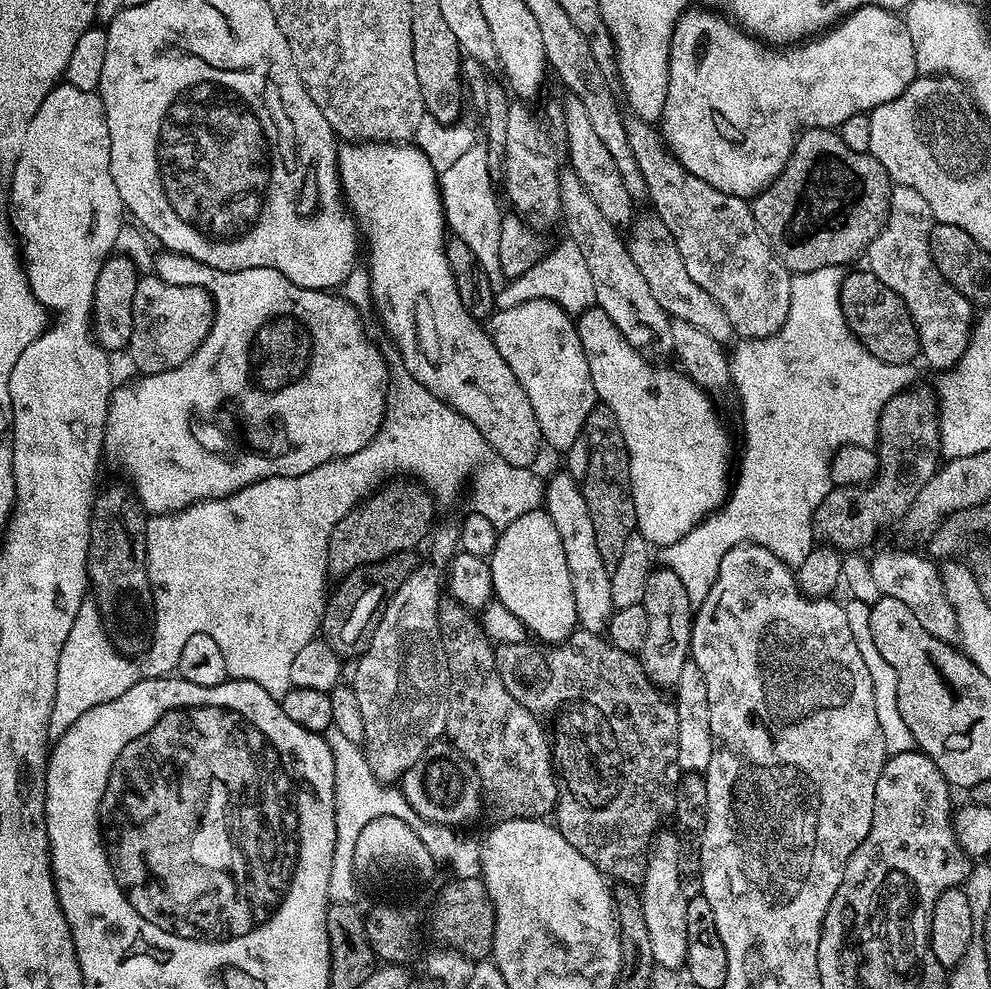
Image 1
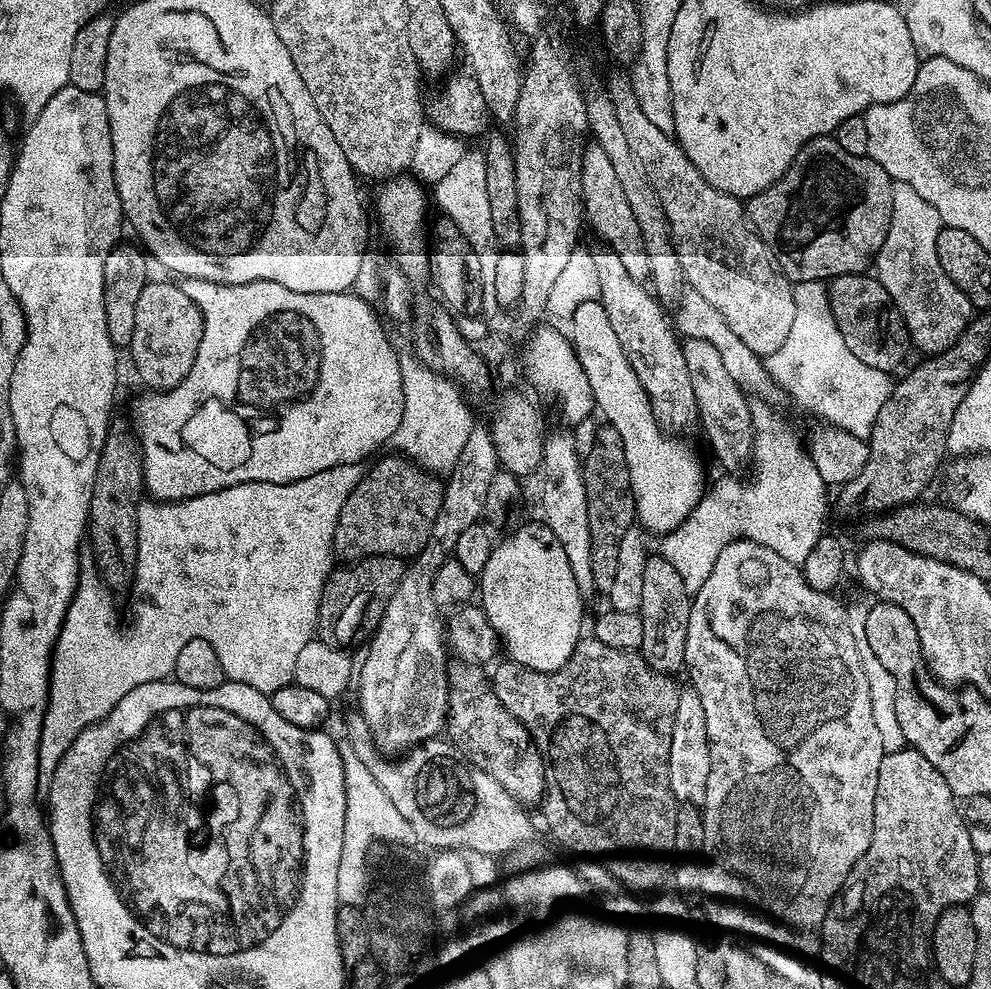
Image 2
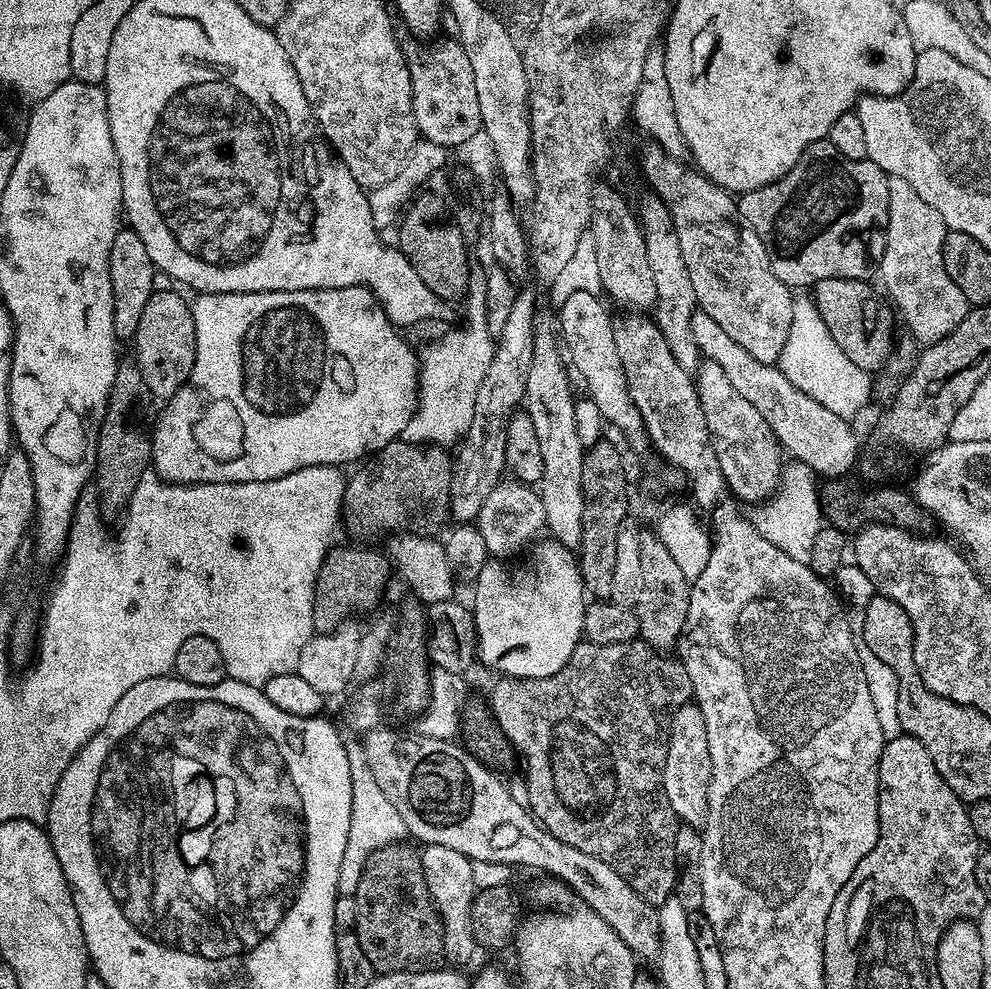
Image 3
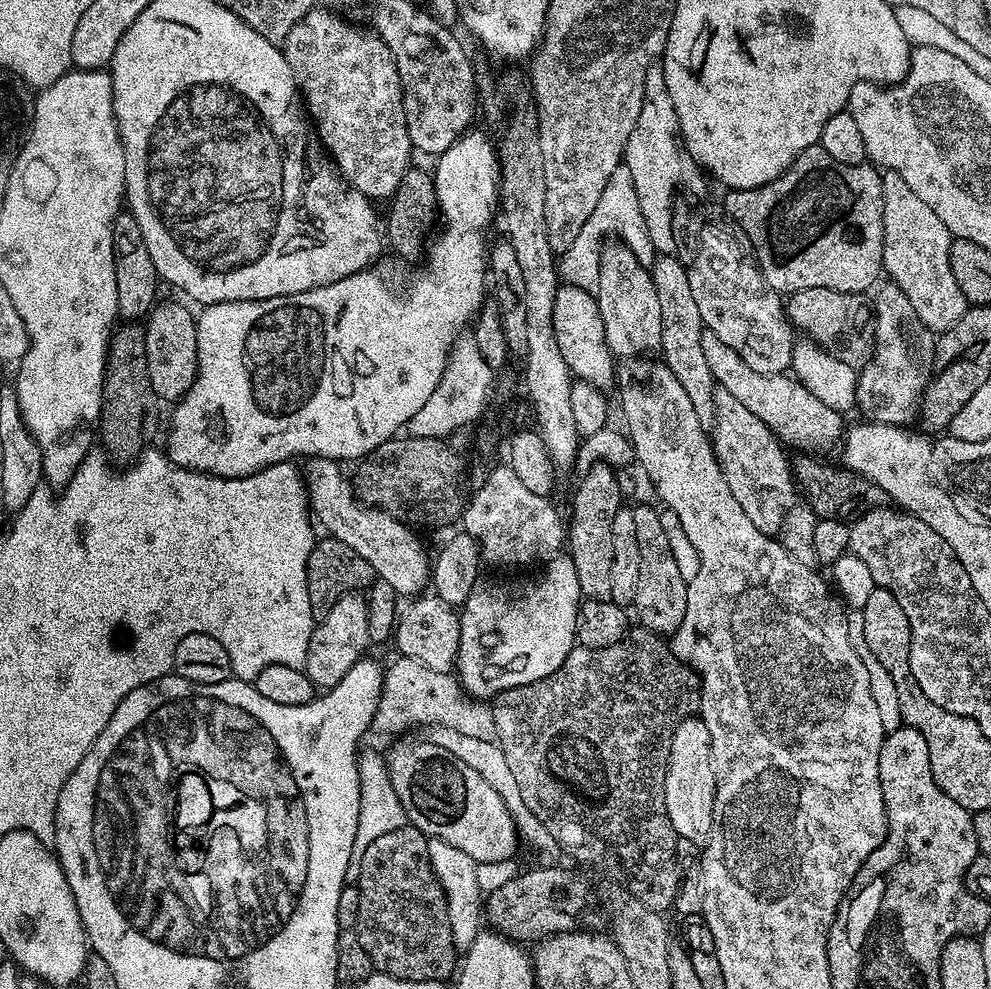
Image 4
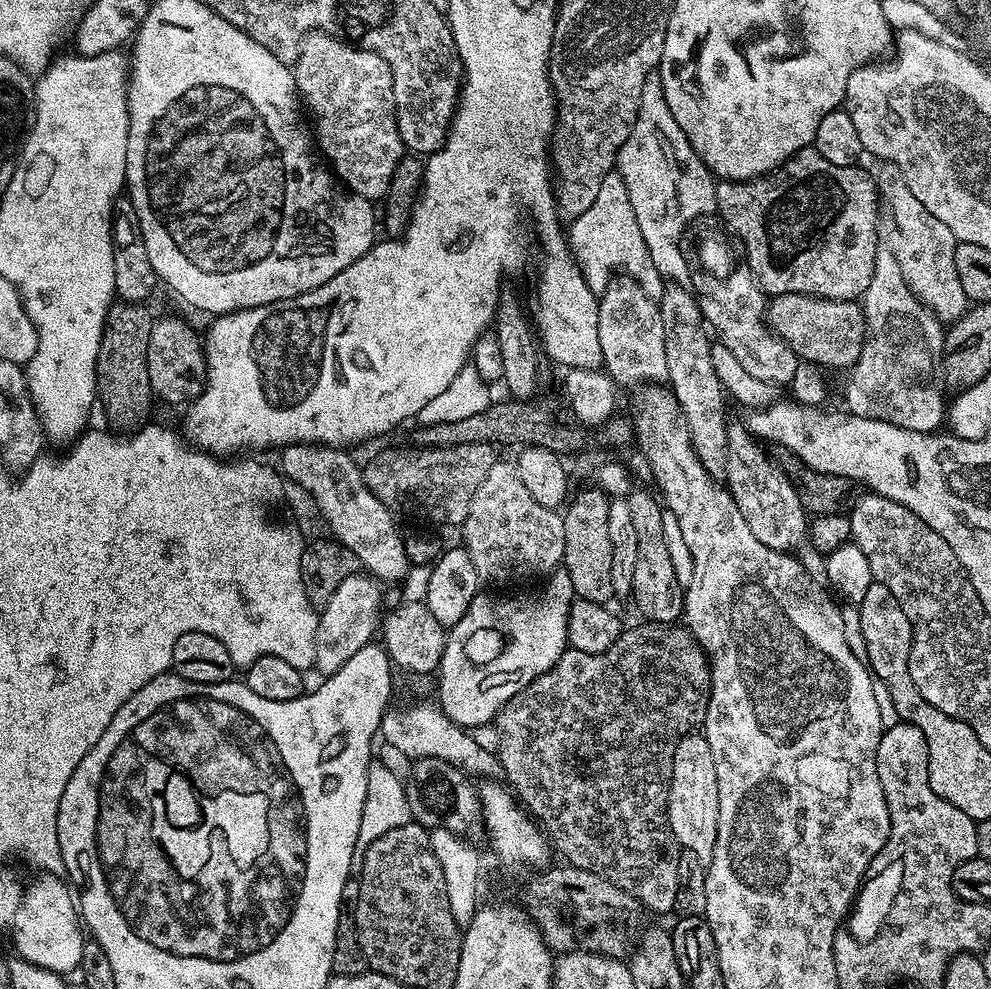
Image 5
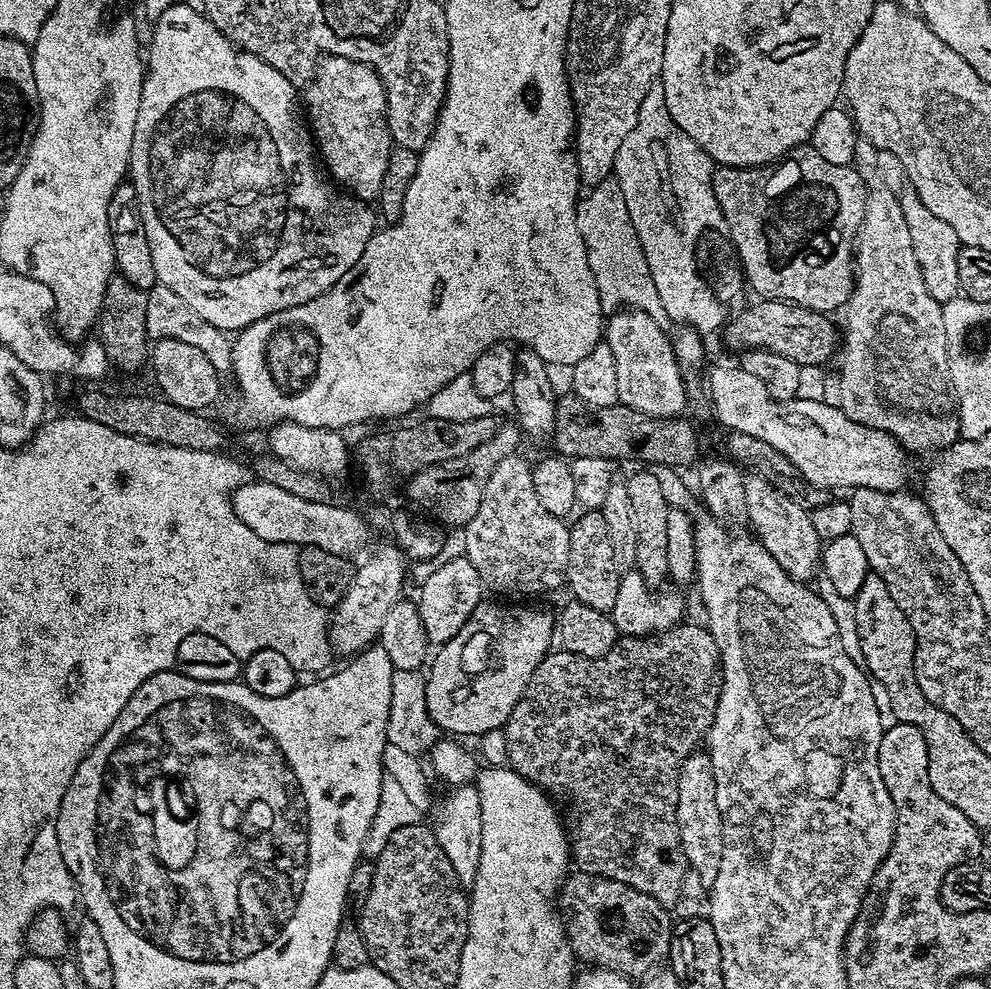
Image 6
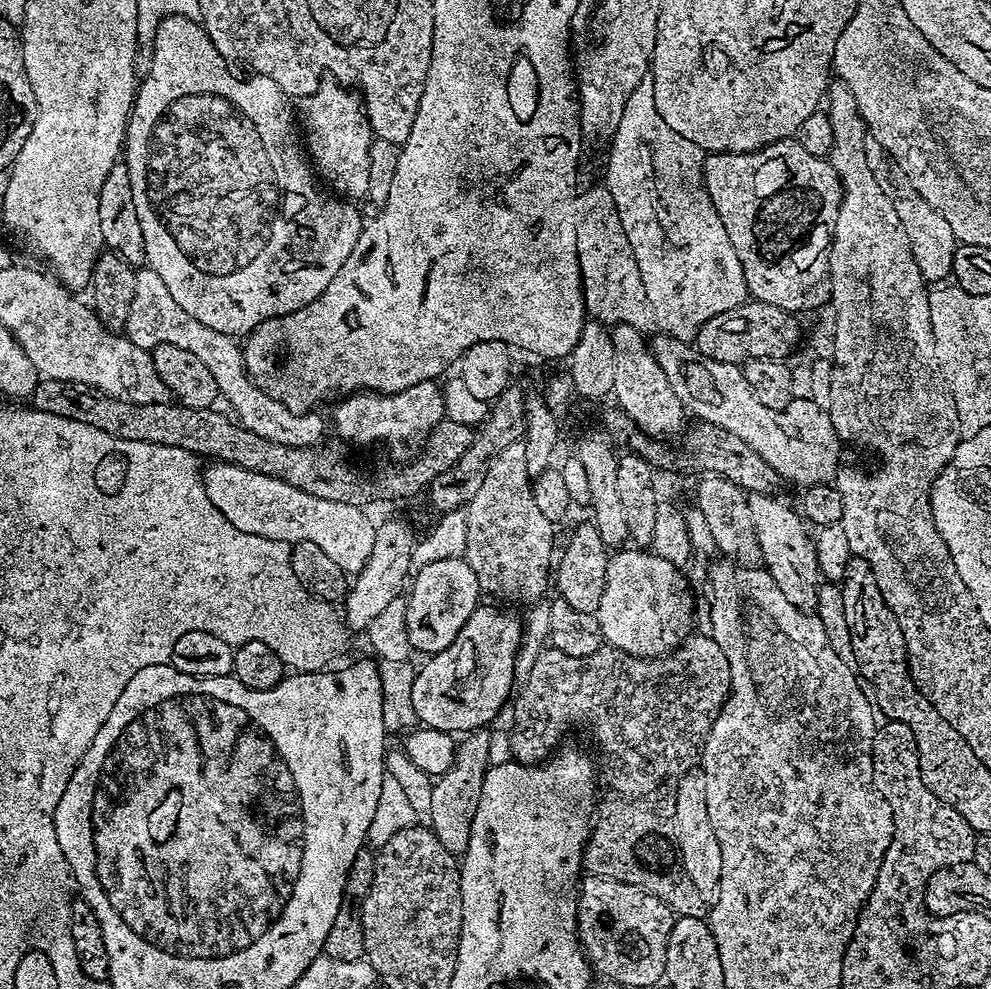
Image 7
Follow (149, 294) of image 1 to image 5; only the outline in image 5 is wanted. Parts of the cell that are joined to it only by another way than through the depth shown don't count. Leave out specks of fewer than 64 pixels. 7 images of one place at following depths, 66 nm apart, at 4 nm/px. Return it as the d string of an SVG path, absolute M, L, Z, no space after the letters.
M164 316L152 325L148 343L148 369L150 386L157 397L168 404L187 406L199 398L208 377L208 357L204 354L202 336L184 320L176 316Z

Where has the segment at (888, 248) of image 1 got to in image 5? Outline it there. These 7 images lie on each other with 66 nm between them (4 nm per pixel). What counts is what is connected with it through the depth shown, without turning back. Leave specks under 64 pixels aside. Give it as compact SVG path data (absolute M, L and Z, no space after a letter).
M897 186L890 189L888 204L892 207L892 220L896 223L897 240L894 251L898 266L902 270L902 278L906 278L913 294L942 322L957 320L968 311L970 301L966 290L962 290L962 281L958 278L958 266L954 266L954 250L958 243L956 236L950 234L950 229L943 222L938 222L938 218L934 218L934 214L930 214L926 206L922 206L922 202L918 202L918 198L914 198L914 194L910 194L910 190L906 187Z

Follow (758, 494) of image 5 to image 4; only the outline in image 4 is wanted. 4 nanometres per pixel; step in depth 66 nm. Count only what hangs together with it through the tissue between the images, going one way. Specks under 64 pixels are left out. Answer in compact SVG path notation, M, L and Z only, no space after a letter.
M717 387L714 410L714 431L710 439L722 474L726 482L730 482L730 491L738 506L746 510L746 518L750 518L762 534L775 537L783 529L788 511L798 500L789 453L782 447L780 439L768 429L766 422L762 422L762 418L754 418L754 414L750 414L750 410L746 410L746 406L742 406L742 402L738 402L738 398L734 398L734 394L725 388Z

